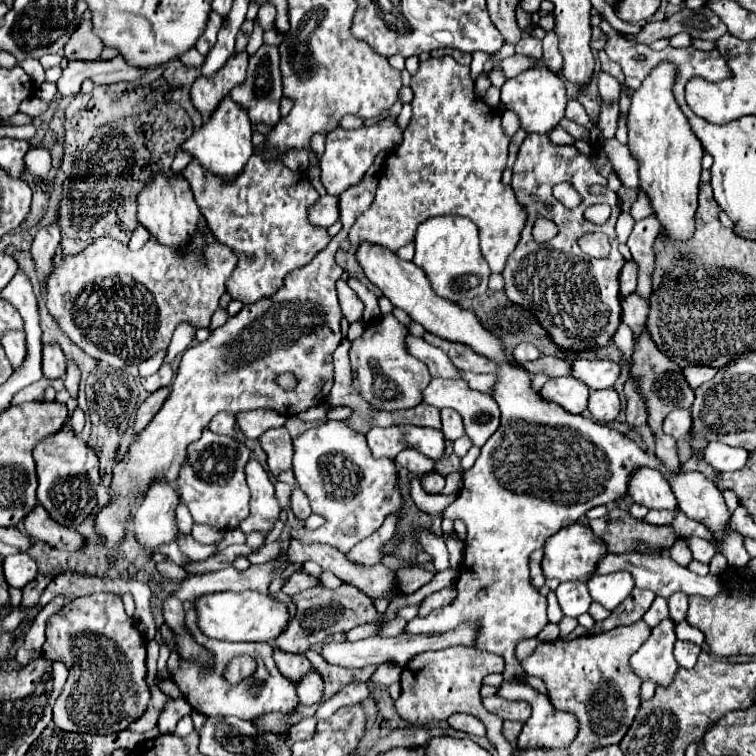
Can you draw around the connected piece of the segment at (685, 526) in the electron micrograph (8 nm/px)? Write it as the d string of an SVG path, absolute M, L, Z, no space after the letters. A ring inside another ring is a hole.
M678 512L674 516L674 522L672 522L672 528L676 532L678 538L690 538L690 536L698 536L698 538L704 538L704 540L710 540L710 544L714 544L714 550L718 552L718 540L714 534L710 534L710 530L702 524L702 522L696 522L696 520L690 520L684 512Z

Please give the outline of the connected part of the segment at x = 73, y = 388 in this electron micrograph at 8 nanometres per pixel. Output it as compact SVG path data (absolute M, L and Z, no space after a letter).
M68 360L68 368L66 368L66 376L64 376L64 386L70 390L72 396L78 394L78 382L82 378L82 372L80 372L80 366L74 364L72 360Z

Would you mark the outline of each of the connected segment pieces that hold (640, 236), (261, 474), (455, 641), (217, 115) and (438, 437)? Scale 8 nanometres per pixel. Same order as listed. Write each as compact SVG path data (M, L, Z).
M648 216L640 222L636 222L636 226L628 238L628 248L634 256L634 260L638 262L638 290L636 292L644 300L648 300L650 288L652 288L652 282L650 282L650 274L654 270L652 246L654 246L654 238L658 236L658 232L660 232L658 218Z
M252 458L246 464L246 478L248 488L252 492L252 500L250 500L250 516L242 520L240 528L244 534L248 532L266 534L274 528L274 522L278 520L280 514L280 504L274 492L274 480L256 458Z
M458 624L458 628L446 632L446 634L400 634L394 638L384 638L384 636L372 636L372 638L364 638L358 642L328 642L324 644L320 656L328 662L328 664L336 664L336 666L344 666L344 668L364 668L364 666L378 666L386 660L394 660L400 666L406 666L408 660L412 656L416 656L418 652L426 652L426 650L444 650L450 646L474 646L474 636L478 634L478 630L474 628L474 624Z
M228 96L218 104L218 108L210 114L208 120L204 120L202 128L194 130L194 134L184 142L184 148L196 156L202 166L210 172L214 172L216 176L230 180L236 174L242 172L242 168L246 166L248 158L252 156L254 148L252 148L252 126L250 126L250 118L246 108L242 108L240 104L234 104Z
M388 426L388 428L372 428L368 434L368 446L374 456L396 458L396 454L404 448L416 448L424 456L432 460L442 460L446 450L446 438L440 430L434 428L418 428L418 426Z

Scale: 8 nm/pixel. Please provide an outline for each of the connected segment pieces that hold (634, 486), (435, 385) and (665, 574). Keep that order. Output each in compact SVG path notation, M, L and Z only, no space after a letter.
M640 468L630 478L628 496L632 502L646 506L648 510L678 510L676 498L658 470Z
M430 380L430 384L422 392L422 402L436 408L454 408L456 412L460 412L460 416L464 418L466 434L472 438L476 446L484 446L486 440L498 430L500 424L500 412L494 398L486 392L468 388L464 380Z
M632 552L632 554L608 554L604 556L598 566L596 566L596 574L610 574L610 572L630 572L634 576L636 588L648 588L652 590L656 596L672 596L674 592L686 592L686 594L698 594L698 596L716 596L720 590L720 580L718 576L698 576L694 572L688 572L684 566L676 564L670 556L650 556L650 554L640 554L640 552Z

